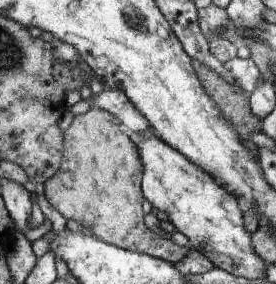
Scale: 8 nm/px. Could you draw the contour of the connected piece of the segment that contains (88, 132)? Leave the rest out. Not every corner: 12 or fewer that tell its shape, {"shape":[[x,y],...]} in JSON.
{"shape":[[96,106],[74,116],[44,195],[106,243],[177,263],[145,226],[133,137]]}

